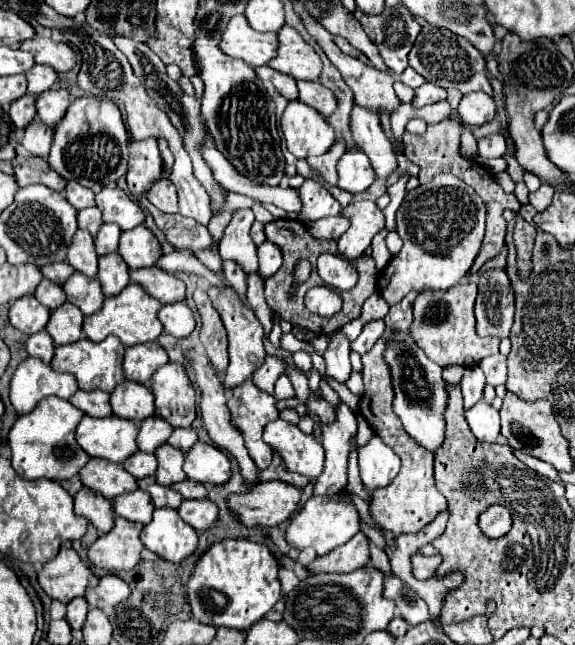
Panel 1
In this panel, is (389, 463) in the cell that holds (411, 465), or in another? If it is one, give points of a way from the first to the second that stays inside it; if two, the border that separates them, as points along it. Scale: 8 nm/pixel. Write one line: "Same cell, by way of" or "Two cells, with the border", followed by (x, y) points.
Two cells, with the border (372, 494), (377, 487), (391, 484), (401, 468), (400, 457), (392, 448), (384, 444), (384, 441), (378, 435), (375, 435)

